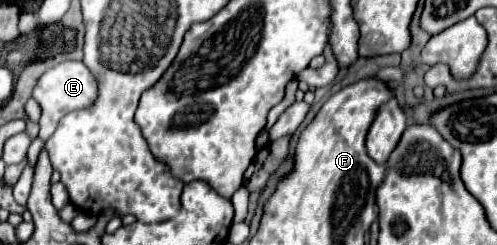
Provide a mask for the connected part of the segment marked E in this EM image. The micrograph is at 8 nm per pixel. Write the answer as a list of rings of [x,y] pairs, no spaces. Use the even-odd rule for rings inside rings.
[[[65,61],[61,65],[49,69],[39,79],[37,87],[33,89],[33,97],[39,101],[39,105],[43,109],[43,115],[39,119],[39,125],[41,125],[39,137],[41,137],[41,141],[47,141],[55,133],[61,117],[65,117],[73,109],[87,109],[89,105],[93,105],[93,101],[97,99],[97,79],[93,77],[93,73],[89,73],[89,69],[83,61]]]

